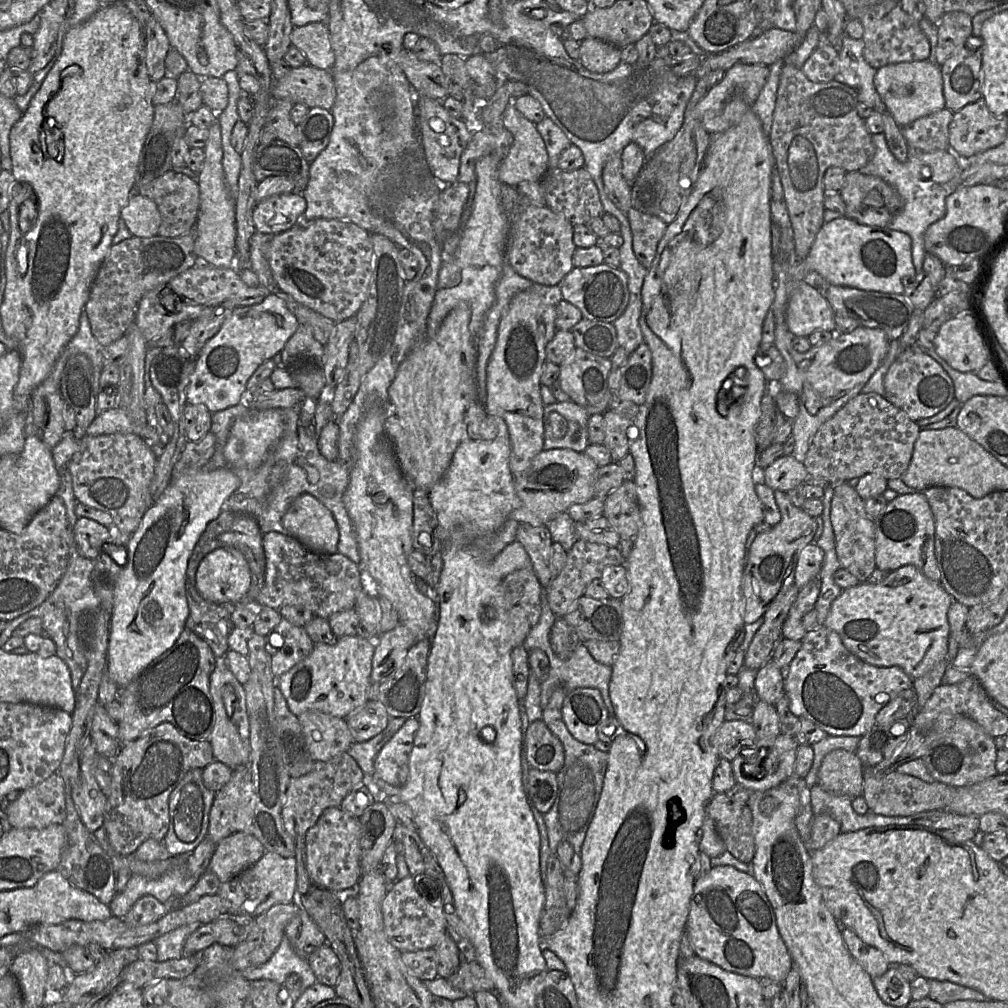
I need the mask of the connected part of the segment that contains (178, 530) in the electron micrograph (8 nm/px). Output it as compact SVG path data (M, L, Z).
M205 468L193 473L185 473L180 476L173 477L170 483L158 498L145 512L140 525L131 535L131 538L127 545L128 560L124 568L119 574L113 599L113 608L110 618L110 633L107 649L107 664L106 672L110 679L114 681L119 689L126 687L131 681L133 681L152 661L161 656L164 652L170 649L181 635L185 628L186 620L189 616L189 607L185 593L185 574L188 566L190 556L200 539L201 535L205 531L207 525L216 519L221 511L225 508L225 503L231 494L239 487L240 478L233 470L233 468L219 468L210 469Z

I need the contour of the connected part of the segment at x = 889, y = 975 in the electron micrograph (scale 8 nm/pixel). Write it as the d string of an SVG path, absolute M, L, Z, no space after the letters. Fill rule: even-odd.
M891 965L883 975L873 978L873 985L881 1000L888 1005L906 1007L912 1000L911 982L895 965Z

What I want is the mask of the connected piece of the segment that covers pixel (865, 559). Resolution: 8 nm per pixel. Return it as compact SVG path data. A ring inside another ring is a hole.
M847 482L833 485L830 518L835 534L835 549L841 567L860 582L865 582L876 569L875 529L873 519L866 513L865 500Z

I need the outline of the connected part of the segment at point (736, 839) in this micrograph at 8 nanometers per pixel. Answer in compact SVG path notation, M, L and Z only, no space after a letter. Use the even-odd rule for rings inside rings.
M714 793L706 806L710 817L725 844L735 858L749 864L754 857L753 816L747 804L739 804L724 793Z

